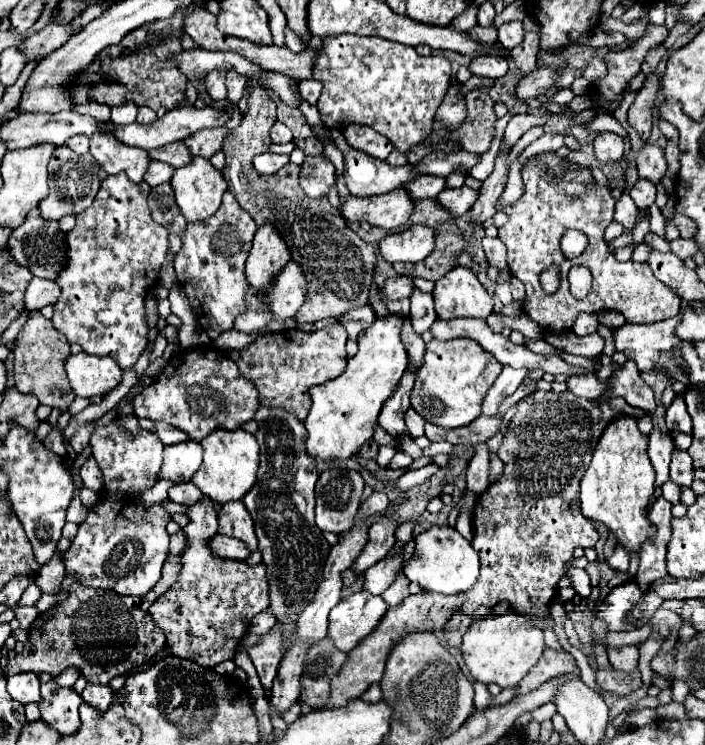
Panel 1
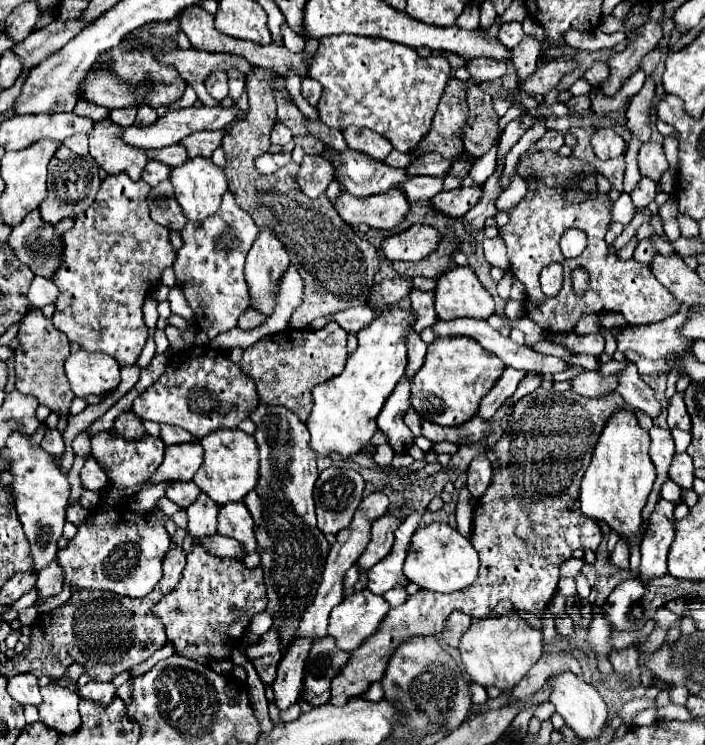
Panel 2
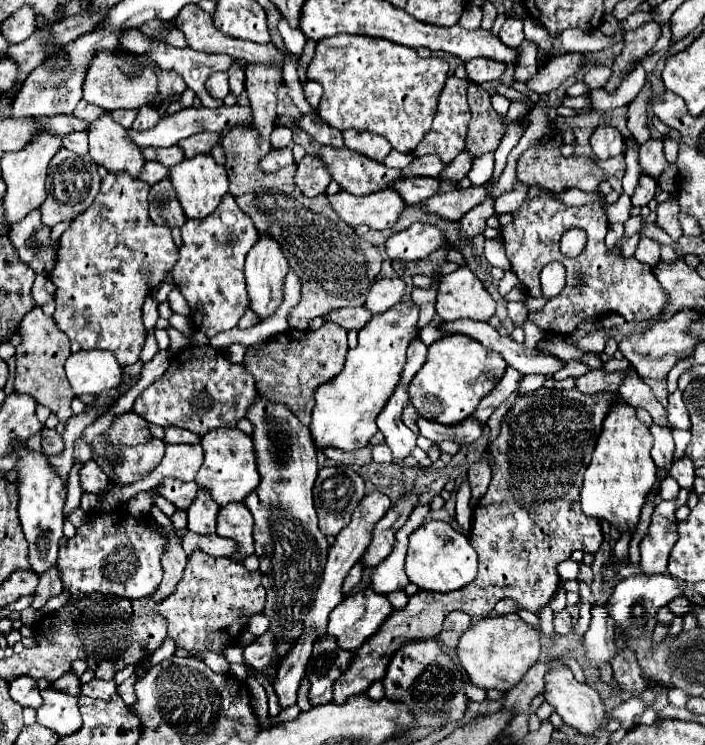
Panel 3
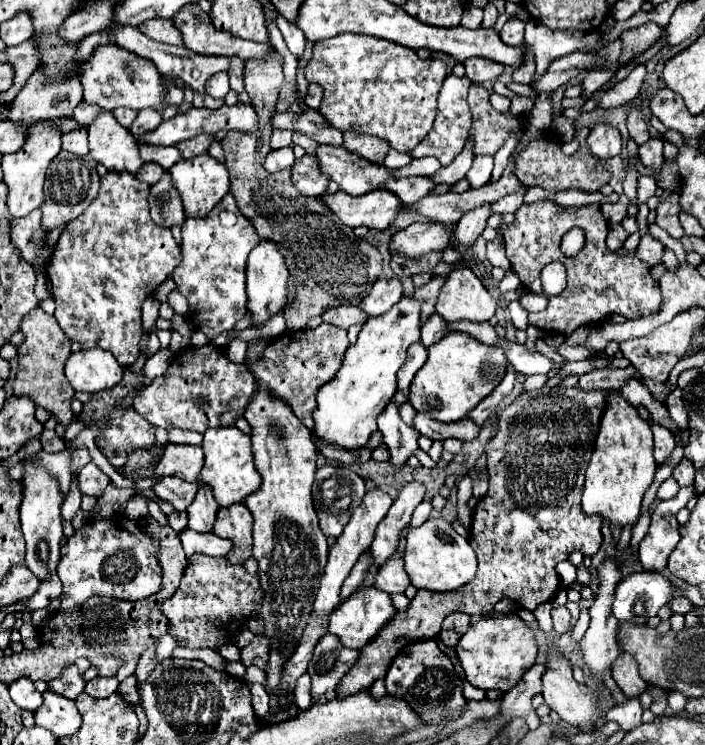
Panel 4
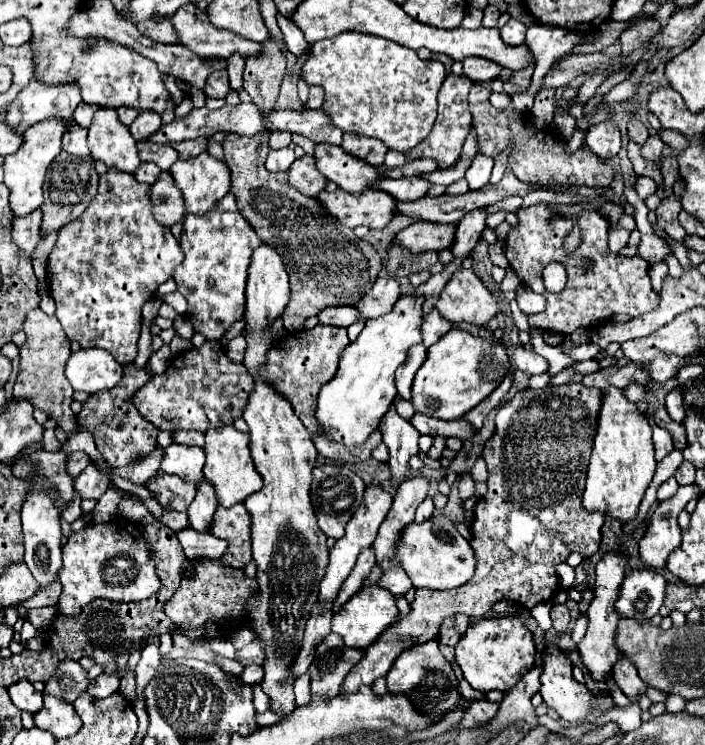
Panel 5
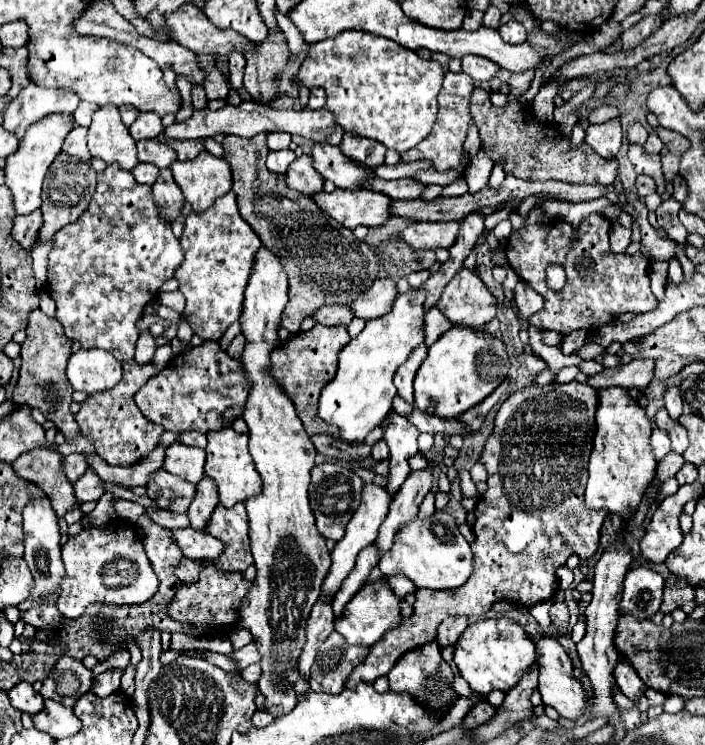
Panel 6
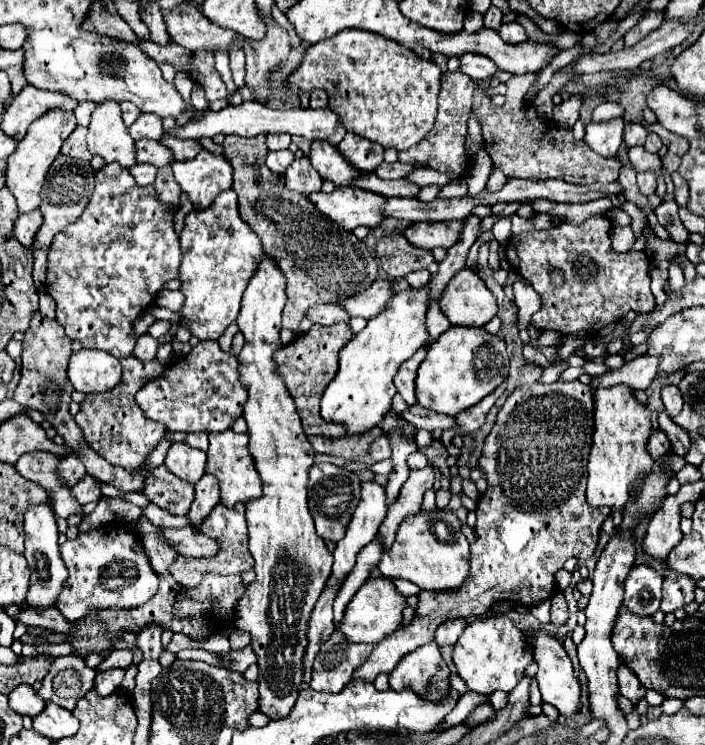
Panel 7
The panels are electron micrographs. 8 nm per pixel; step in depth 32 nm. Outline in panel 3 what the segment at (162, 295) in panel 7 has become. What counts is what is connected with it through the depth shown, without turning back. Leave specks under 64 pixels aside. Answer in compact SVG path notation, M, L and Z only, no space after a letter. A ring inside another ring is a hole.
M174 288L174 290L168 294L168 304L170 304L170 308L174 310L174 313L182 314L182 316L190 316L188 302L184 300L184 296L180 294L178 288Z

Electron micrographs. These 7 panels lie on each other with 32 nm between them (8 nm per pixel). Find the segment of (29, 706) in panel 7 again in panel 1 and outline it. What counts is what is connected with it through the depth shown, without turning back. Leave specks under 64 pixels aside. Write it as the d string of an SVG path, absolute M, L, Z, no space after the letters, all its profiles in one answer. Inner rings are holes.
M32 672L8 676L8 694L20 704L38 704L40 702L40 680Z

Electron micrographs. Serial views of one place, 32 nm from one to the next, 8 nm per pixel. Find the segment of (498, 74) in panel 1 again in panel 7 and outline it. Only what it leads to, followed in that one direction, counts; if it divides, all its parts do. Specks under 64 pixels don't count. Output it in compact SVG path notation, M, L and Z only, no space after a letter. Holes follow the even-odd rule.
M464 54L460 56L460 72L468 74L472 80L488 80L496 72L496 64L486 56Z

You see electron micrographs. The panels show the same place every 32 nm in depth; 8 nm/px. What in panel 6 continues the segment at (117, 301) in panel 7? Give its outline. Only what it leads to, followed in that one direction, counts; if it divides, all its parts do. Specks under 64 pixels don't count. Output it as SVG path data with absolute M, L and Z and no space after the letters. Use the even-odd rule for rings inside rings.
M110 164L98 174L96 192L80 220L64 226L54 236L48 262L48 294L56 302L56 320L64 326L66 336L78 340L82 348L102 348L120 362L132 360L138 340L136 322L144 306L154 300L160 286L174 278L182 260L184 252L180 250L180 242L172 234L170 222L160 218L152 188L138 184L130 172Z

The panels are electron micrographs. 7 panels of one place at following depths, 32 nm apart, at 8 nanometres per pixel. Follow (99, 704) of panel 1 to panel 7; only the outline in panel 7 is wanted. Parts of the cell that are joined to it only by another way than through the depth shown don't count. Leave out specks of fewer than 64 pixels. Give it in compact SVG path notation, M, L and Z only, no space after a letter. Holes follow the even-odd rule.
M112 668L112 670L106 670L106 672L100 672L96 676L96 692L100 696L110 696L112 692L116 692L122 684L122 678L124 678L124 668Z

